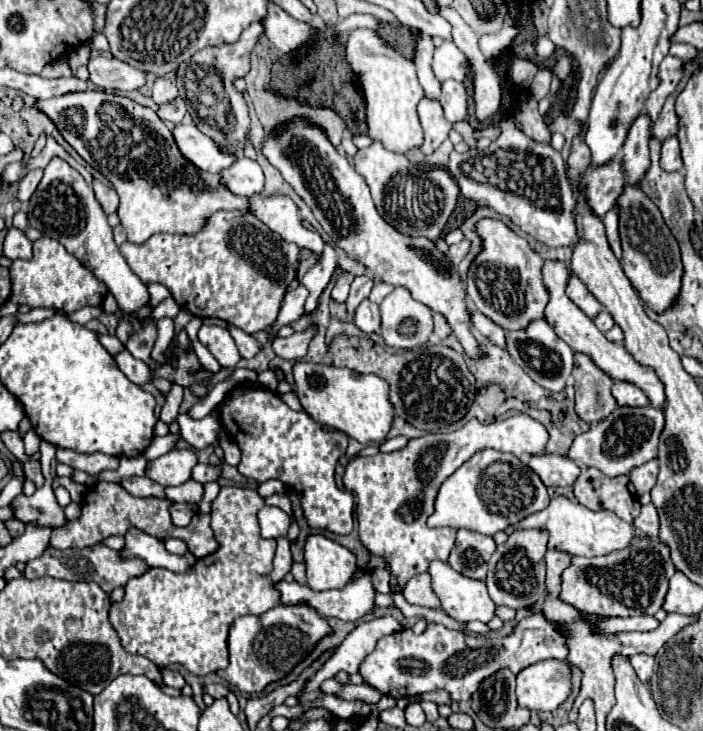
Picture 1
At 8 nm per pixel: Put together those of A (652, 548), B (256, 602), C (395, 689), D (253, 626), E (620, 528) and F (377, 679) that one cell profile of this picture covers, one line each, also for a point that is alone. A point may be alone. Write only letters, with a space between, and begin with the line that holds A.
A
B
C F
D
E

